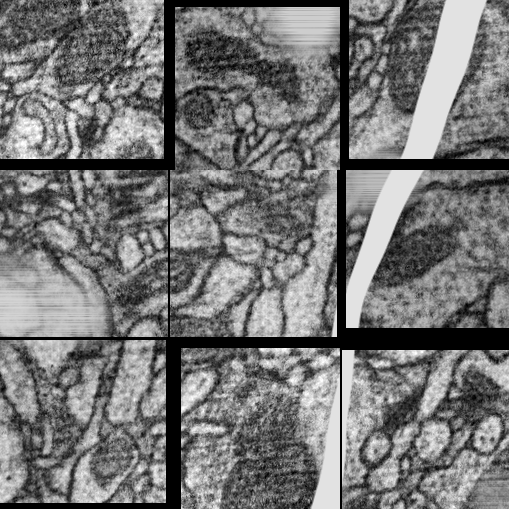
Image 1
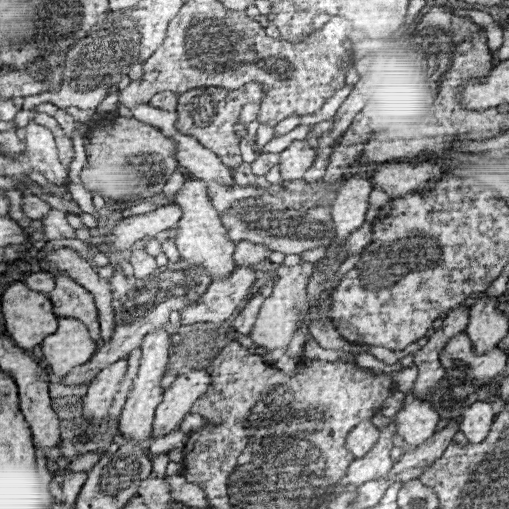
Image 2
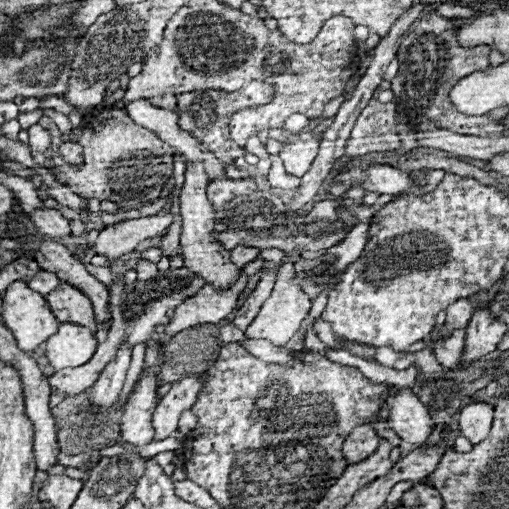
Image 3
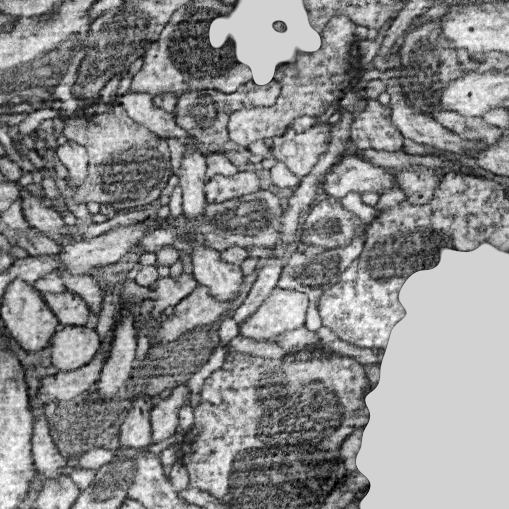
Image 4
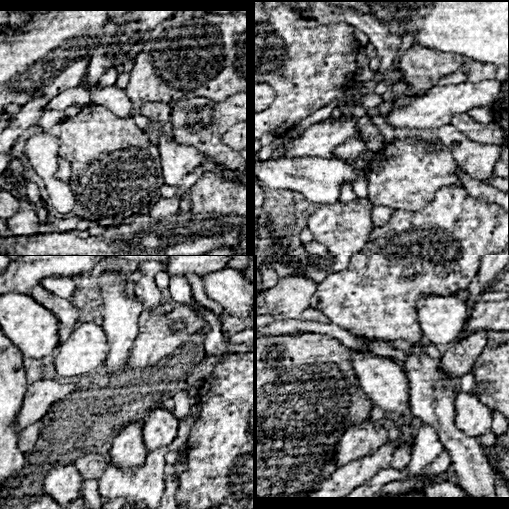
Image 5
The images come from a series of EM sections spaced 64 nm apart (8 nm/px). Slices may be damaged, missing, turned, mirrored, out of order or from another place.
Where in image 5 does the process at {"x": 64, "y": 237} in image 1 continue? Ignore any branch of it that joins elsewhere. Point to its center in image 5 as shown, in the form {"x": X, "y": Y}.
{"x": 26, "y": 223}

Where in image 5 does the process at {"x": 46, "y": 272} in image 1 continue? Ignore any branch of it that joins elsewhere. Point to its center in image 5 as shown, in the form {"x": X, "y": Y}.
{"x": 62, "y": 308}

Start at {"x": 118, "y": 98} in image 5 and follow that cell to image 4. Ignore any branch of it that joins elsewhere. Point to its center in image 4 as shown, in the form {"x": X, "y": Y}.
{"x": 139, "y": 105}

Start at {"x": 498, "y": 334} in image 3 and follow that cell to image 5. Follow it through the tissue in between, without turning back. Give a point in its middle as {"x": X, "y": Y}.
{"x": 459, "y": 361}

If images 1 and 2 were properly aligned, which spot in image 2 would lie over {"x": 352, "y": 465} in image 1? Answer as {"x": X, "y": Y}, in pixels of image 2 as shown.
{"x": 337, "y": 451}

